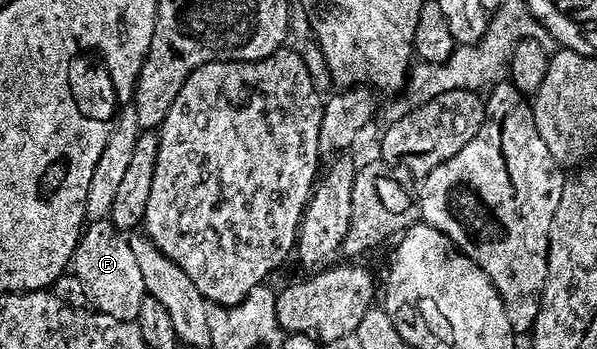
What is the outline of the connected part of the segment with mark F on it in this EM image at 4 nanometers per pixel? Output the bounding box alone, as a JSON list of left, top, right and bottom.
[72,220,148,322]

